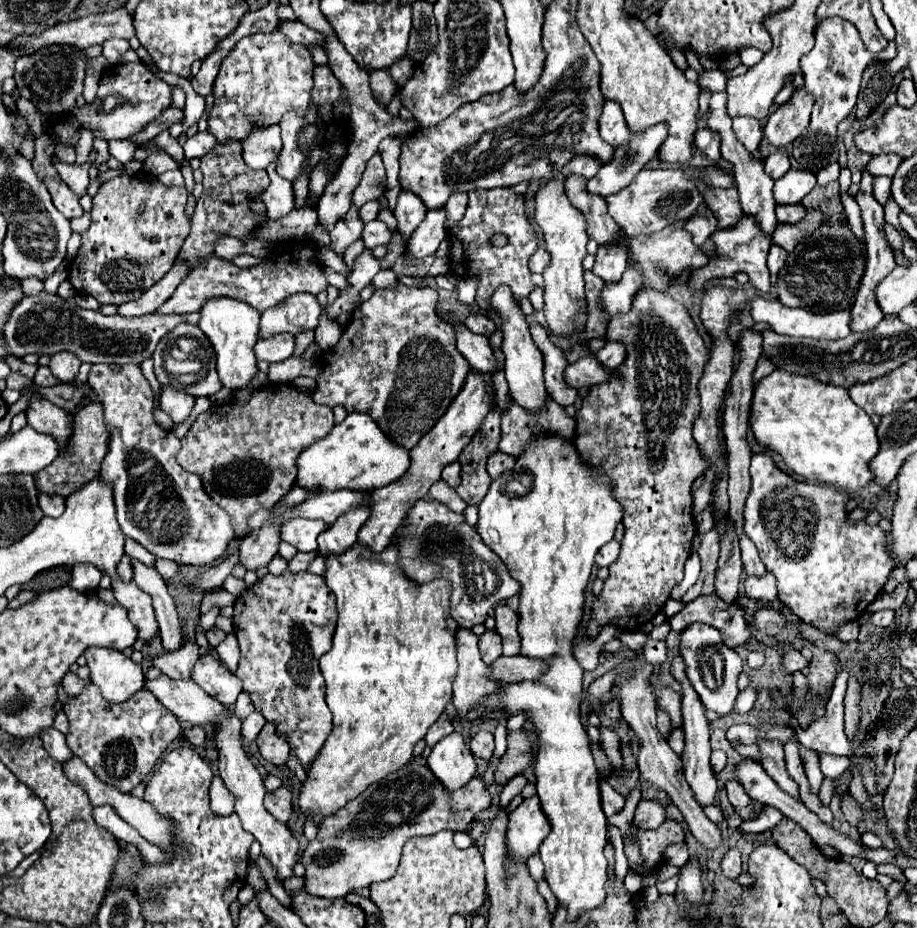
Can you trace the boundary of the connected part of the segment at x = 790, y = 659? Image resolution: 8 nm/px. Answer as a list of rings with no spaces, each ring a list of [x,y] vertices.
[[[788,651],[784,657],[784,665],[794,673],[794,671],[802,671],[804,667],[808,667],[810,661],[806,657],[802,657],[800,651]]]

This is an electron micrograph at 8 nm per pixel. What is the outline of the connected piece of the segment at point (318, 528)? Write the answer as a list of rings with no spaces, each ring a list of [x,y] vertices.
[[[292,519],[280,527],[280,539],[296,547],[298,551],[316,551],[316,537],[328,529],[324,521]]]

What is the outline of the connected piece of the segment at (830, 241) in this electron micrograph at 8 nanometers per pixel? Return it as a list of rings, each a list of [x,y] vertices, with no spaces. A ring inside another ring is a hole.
[[[830,183],[826,187],[816,185],[810,195],[802,199],[806,209],[818,209],[826,215],[826,223],[814,231],[808,239],[804,239],[796,249],[788,255],[786,265],[778,273],[778,299],[788,307],[802,307],[812,313],[826,311],[842,311],[848,307],[852,289],[864,275],[864,253],[862,243],[850,231],[850,225],[840,225],[838,217],[842,213],[838,183]]]

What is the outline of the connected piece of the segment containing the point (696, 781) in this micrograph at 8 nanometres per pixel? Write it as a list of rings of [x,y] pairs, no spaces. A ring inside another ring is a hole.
[[[676,655],[672,659],[672,675],[676,681],[680,681],[682,685],[682,715],[684,715],[684,733],[686,733],[686,749],[682,753],[682,761],[684,761],[684,775],[686,775],[686,781],[688,785],[692,787],[696,799],[700,801],[700,805],[712,805],[714,803],[714,795],[716,795],[716,777],[714,777],[714,771],[710,767],[710,727],[708,727],[708,721],[706,721],[706,715],[704,715],[704,707],[702,707],[702,701],[698,699],[696,691],[690,687],[686,675],[684,675],[684,663],[682,663],[682,657]]]

